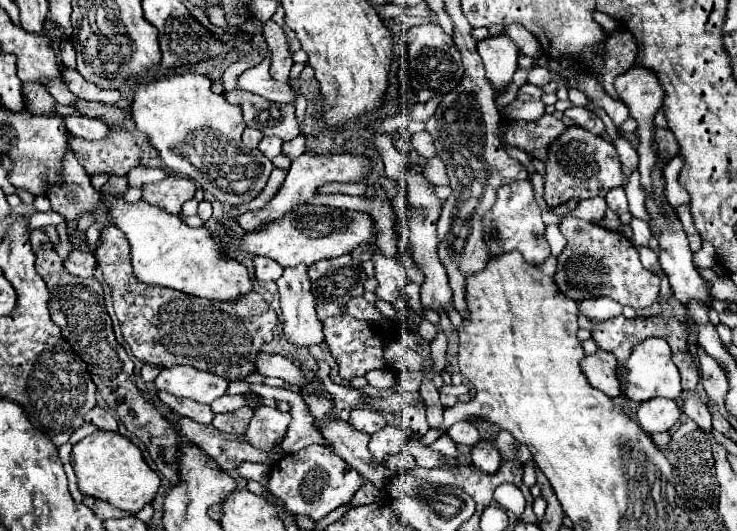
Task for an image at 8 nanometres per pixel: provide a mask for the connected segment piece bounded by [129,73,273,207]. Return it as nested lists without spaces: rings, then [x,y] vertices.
[[[177,73],[139,83],[133,93],[133,99],[129,101],[129,117],[135,123],[135,127],[149,139],[151,147],[157,149],[159,157],[163,159],[169,171],[191,179],[197,187],[211,193],[223,205],[245,205],[265,189],[265,183],[273,171],[271,161],[259,149],[251,151],[243,145],[241,135],[245,123],[241,117],[241,109],[237,109],[237,105],[231,105],[223,95],[215,95],[211,91],[211,81],[205,75]]]

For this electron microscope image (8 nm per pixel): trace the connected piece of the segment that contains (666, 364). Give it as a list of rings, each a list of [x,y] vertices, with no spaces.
[[[645,339],[641,345],[635,347],[631,357],[623,363],[617,363],[617,379],[625,381],[625,393],[623,397],[635,403],[653,399],[653,397],[669,397],[669,399],[679,399],[681,395],[681,385],[679,385],[679,369],[671,361],[671,349],[667,341],[661,339]]]

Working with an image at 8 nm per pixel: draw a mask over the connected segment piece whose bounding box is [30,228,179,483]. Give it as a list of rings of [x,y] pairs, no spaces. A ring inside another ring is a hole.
[[[41,228],[31,231],[30,243],[35,251],[35,269],[43,277],[43,281],[49,287],[49,311],[51,319],[59,325],[63,339],[73,347],[73,351],[85,361],[91,379],[101,393],[101,397],[107,401],[107,405],[117,411],[123,425],[141,439],[141,443],[147,447],[151,459],[155,461],[157,469],[175,483],[177,473],[177,435],[171,429],[171,425],[165,421],[165,417],[151,405],[141,391],[135,385],[135,373],[133,373],[133,361],[125,353],[125,349],[117,343],[111,317],[103,303],[103,287],[95,278],[79,279],[65,271],[59,255],[53,251],[51,241]]]

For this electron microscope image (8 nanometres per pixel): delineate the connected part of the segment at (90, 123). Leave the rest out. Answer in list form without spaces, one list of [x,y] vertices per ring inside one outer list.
[[[67,115],[63,117],[65,127],[69,133],[73,133],[75,137],[83,137],[87,141],[97,141],[101,137],[107,137],[109,127],[95,117],[87,117],[87,115]]]

